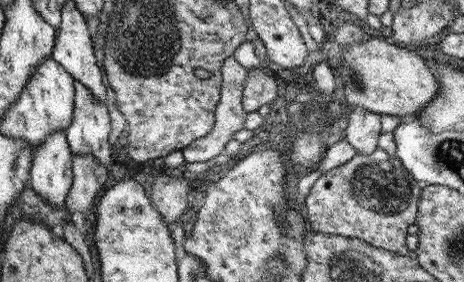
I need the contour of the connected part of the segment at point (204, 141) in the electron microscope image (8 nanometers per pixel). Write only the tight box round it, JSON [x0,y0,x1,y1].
[181,57,247,163]

